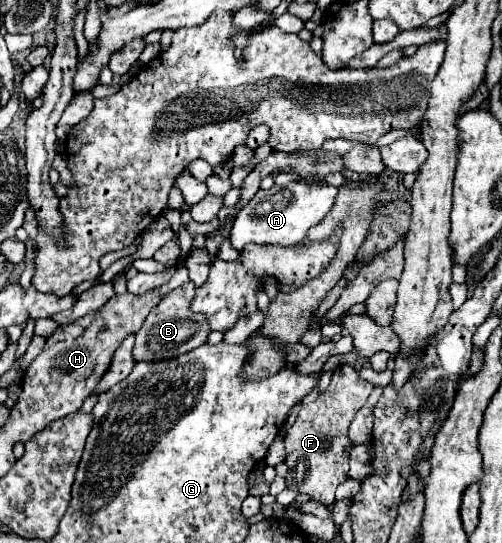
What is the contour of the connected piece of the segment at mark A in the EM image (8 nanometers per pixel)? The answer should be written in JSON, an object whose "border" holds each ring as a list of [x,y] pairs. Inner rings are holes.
{"border":[[[305,180],[287,182],[287,186],[273,186],[269,190],[259,190],[253,200],[237,214],[235,224],[231,228],[231,242],[241,252],[249,242],[255,244],[277,244],[277,246],[295,246],[299,244],[307,230],[319,224],[325,214],[331,210],[337,188],[325,182],[313,180],[307,184]]]}

